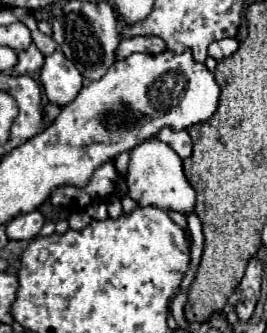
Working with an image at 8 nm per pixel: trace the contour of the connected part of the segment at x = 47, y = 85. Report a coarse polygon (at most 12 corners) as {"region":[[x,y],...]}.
{"region":[[60,51],[40,69],[50,103],[64,107],[82,89],[82,75]]}

